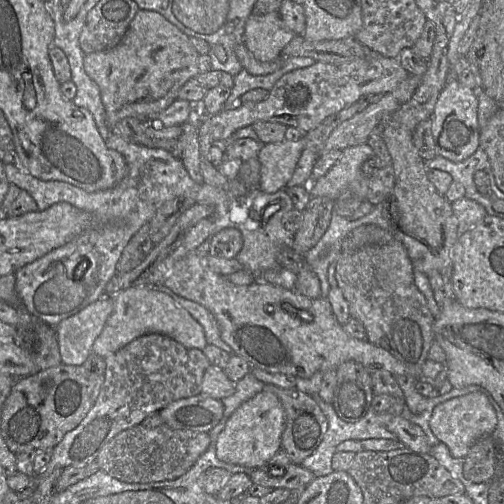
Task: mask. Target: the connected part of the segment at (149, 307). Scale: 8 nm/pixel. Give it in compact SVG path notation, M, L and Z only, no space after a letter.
M151 285L130 287L112 295L111 298L113 311L93 343L92 353L95 355L105 358L134 339L148 333L166 335L187 348L203 350L208 345L201 324L187 310L180 307L172 297L156 287Z

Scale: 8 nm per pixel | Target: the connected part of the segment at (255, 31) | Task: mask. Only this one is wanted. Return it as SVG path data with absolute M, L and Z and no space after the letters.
M279 13L251 14L245 24L244 43L257 60L270 62L282 54L283 48L295 36L294 32L285 27Z

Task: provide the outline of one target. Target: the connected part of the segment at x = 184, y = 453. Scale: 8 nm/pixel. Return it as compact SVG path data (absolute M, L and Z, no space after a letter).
M162 424L156 428L136 425L113 437L99 452L96 462L100 470L126 483L151 483L174 480L184 475L207 450L210 436L206 432L176 430Z

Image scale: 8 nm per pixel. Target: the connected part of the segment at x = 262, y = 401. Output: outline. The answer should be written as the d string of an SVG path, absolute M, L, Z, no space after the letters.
M262 390L243 402L229 417L218 435L216 456L219 460L252 469L262 467L282 448L281 438L285 428L285 413L278 397Z

